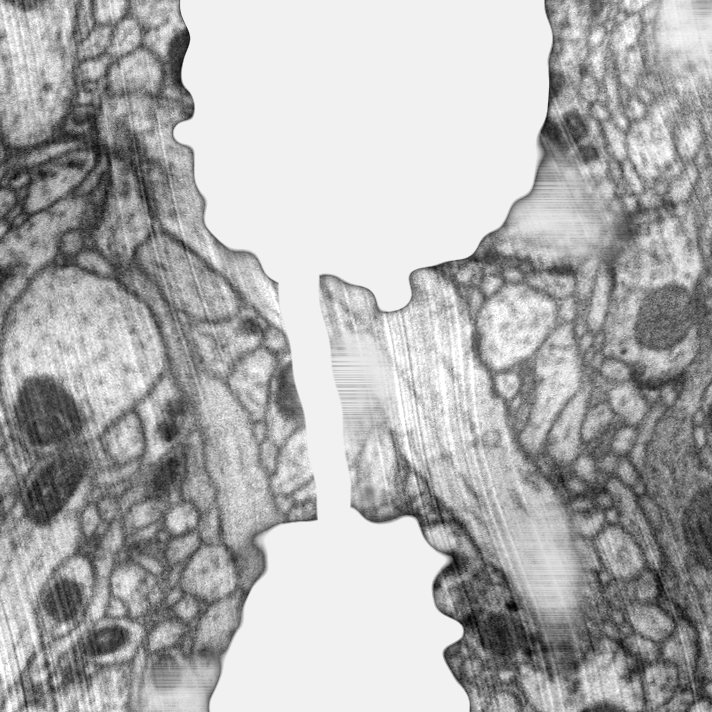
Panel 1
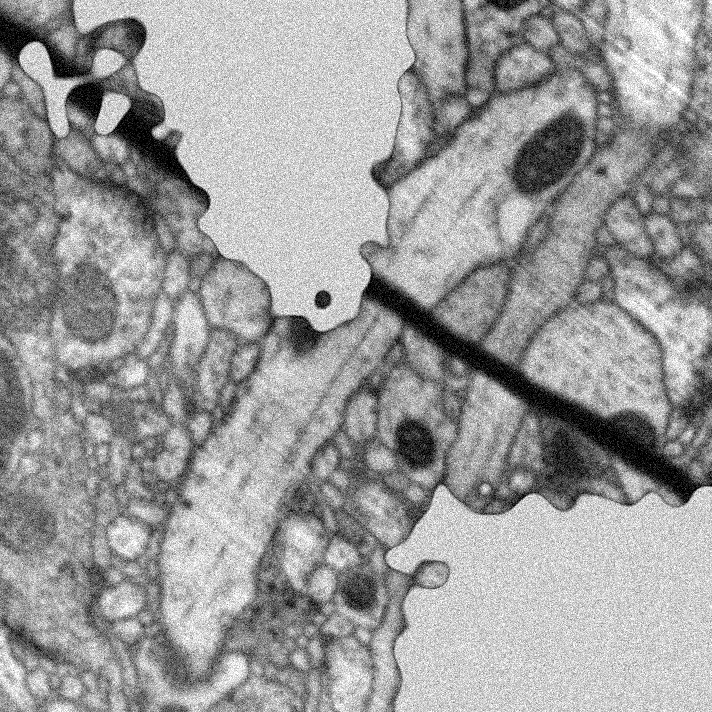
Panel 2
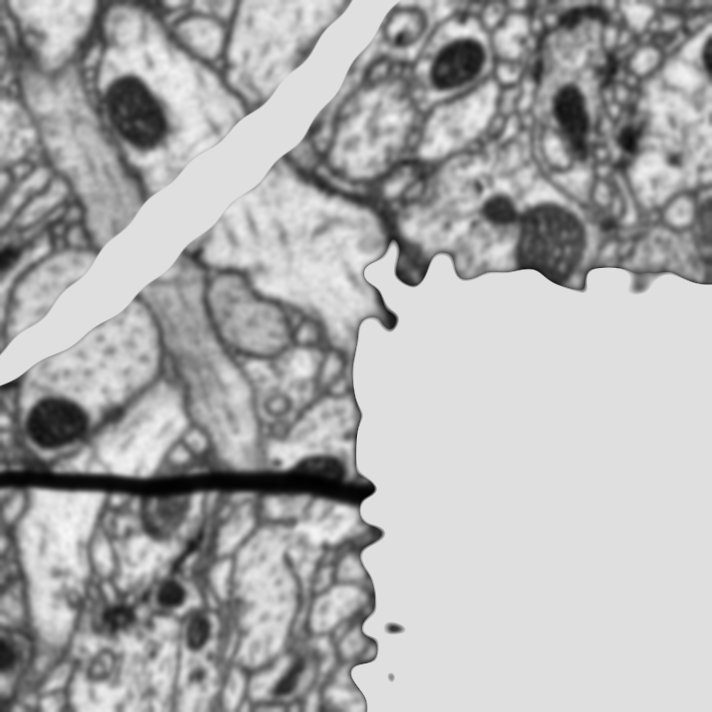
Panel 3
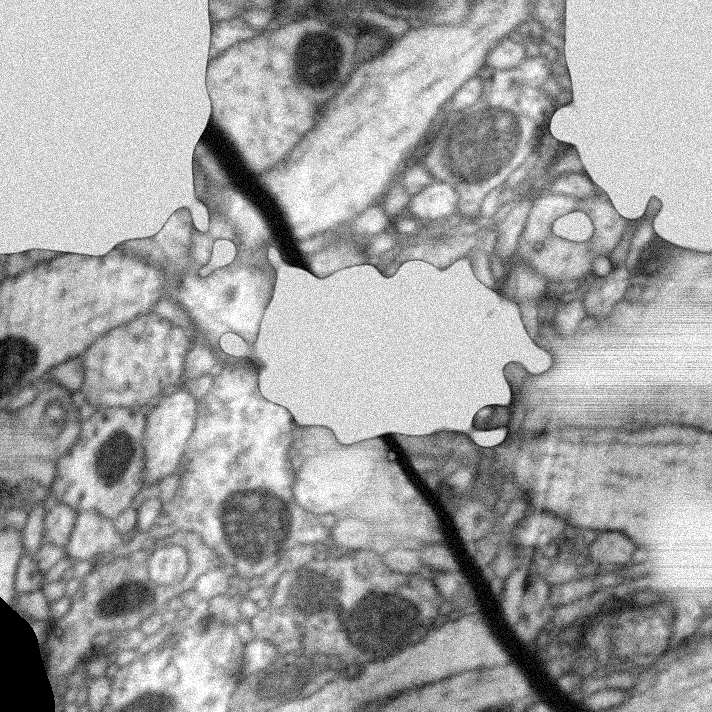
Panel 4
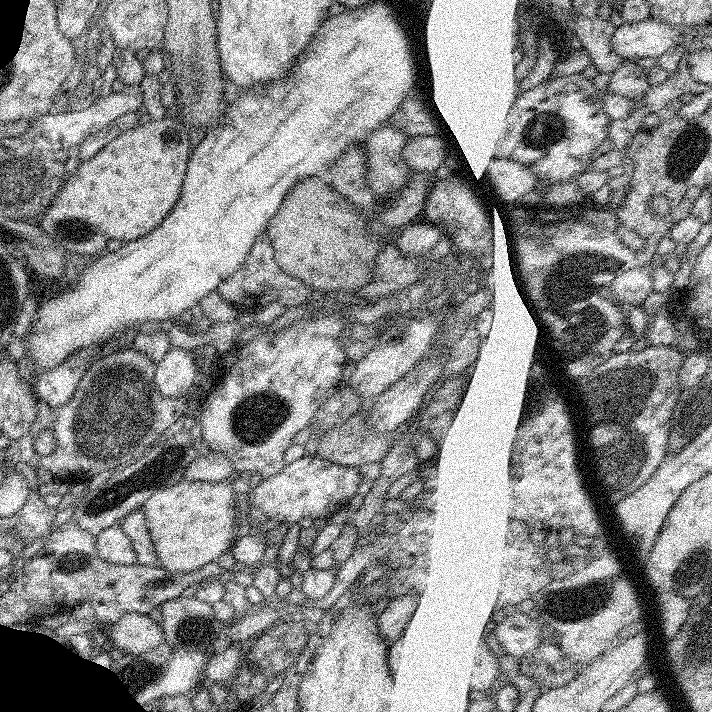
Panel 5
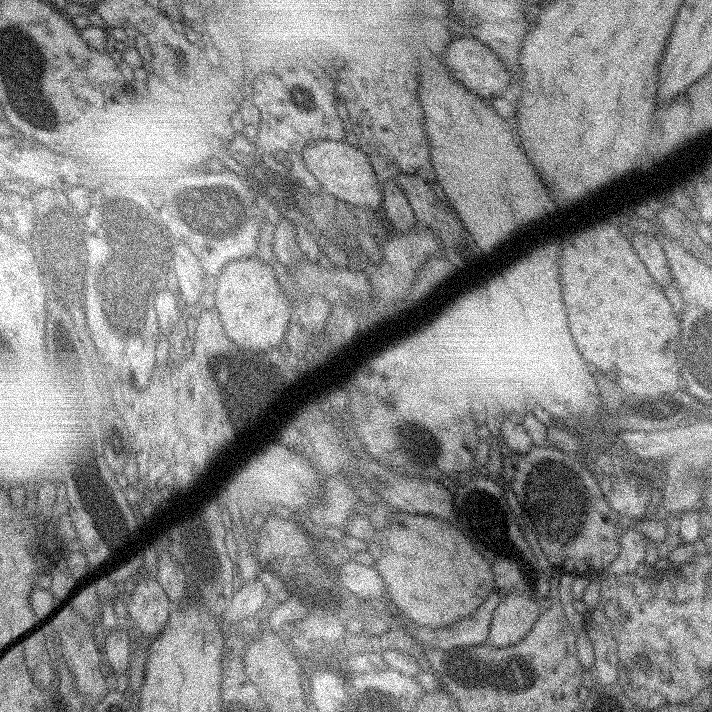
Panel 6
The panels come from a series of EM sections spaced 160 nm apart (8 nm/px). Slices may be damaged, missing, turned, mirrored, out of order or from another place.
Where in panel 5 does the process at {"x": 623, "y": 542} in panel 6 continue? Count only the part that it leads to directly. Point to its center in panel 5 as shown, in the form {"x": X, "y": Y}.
{"x": 15, "y": 408}

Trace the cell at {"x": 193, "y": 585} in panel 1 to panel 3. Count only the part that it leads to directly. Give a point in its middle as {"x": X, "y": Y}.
{"x": 344, "y": 511}

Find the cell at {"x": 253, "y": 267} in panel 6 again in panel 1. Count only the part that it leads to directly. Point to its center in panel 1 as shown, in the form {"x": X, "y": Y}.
{"x": 513, "y": 324}

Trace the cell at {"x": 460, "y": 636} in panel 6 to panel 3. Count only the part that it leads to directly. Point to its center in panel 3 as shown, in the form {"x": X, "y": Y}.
{"x": 219, "y": 577}

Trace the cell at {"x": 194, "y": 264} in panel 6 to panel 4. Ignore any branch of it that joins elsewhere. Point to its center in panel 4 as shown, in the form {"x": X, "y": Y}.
{"x": 352, "y": 533}

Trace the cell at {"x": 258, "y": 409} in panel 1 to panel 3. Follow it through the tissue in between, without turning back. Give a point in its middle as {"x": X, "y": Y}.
{"x": 292, "y": 375}

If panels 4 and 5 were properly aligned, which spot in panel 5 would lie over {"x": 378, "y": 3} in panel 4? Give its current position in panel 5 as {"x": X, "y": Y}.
{"x": 9, "y": 266}

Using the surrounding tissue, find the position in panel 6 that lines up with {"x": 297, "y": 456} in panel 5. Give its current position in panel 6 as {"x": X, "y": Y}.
{"x": 328, "y": 455}

